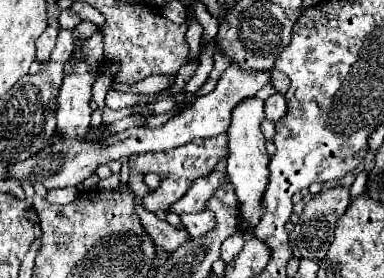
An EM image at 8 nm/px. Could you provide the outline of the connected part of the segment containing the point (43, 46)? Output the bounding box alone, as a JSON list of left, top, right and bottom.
[37,26,59,62]

